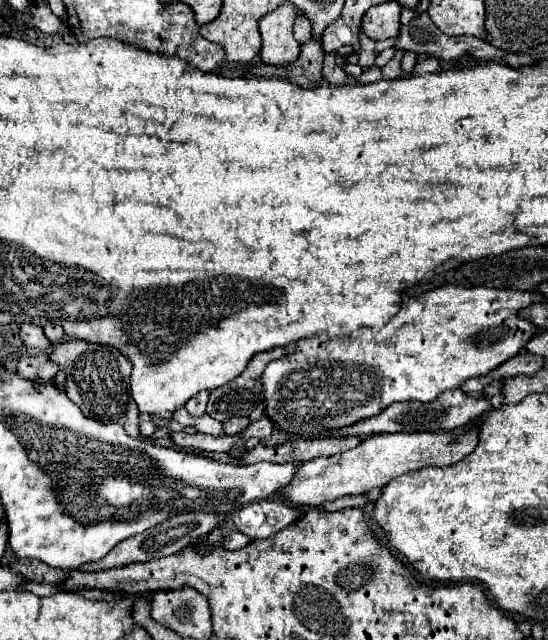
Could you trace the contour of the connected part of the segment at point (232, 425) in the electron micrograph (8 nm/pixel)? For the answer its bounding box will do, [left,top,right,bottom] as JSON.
[223,417,251,435]

